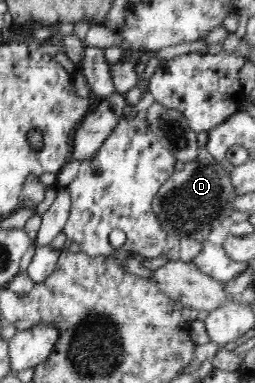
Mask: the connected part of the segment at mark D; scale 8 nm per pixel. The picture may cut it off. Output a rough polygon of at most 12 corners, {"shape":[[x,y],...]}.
{"shape":[[206,150],[153,198],[161,229],[200,243],[238,195]]}

